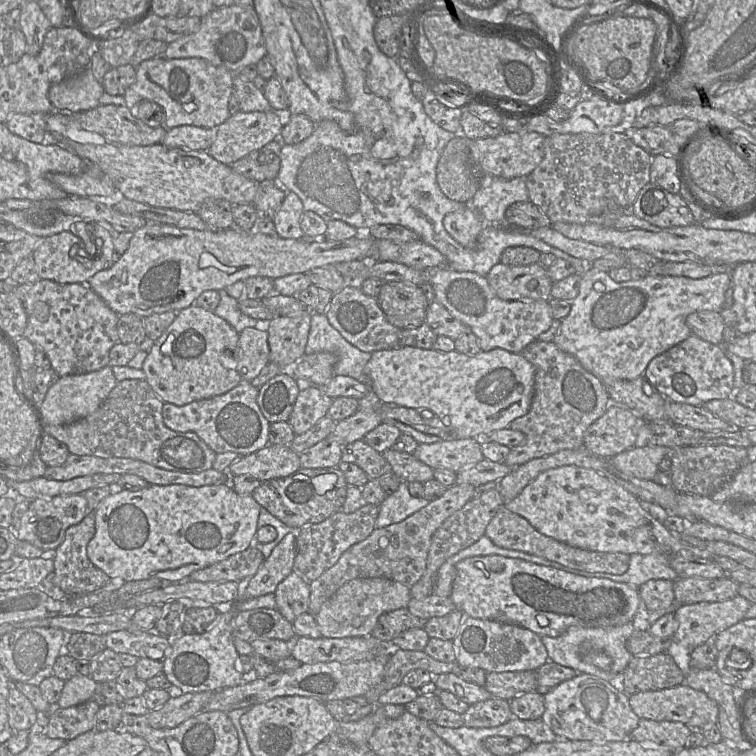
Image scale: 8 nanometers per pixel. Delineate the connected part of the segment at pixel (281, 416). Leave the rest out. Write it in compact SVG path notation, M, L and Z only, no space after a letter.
M281 372L259 388L257 403L270 423L288 421L299 392L296 379Z

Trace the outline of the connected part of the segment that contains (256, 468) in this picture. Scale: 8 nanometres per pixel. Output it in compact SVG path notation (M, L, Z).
M267 445L236 460L229 466L228 473L230 476L249 474L263 482L289 476L299 468L300 455L290 446Z

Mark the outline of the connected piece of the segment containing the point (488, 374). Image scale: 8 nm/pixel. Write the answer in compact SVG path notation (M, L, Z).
M405 346L371 354L364 368L364 374L370 379L370 390L388 404L430 410L440 419L450 439L472 438L479 442L481 437L477 436L488 436L493 431L507 428L513 420L524 416L530 409L535 369L520 353L494 348L469 356L456 350L443 352Z

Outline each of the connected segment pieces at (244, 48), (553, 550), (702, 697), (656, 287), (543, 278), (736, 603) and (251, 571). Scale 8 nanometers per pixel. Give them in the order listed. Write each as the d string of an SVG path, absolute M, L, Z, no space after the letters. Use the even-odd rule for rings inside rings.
M233 4L214 8L201 18L201 25L196 32L169 43L163 56L167 59L200 58L236 73L245 66L256 64L266 54L265 41L254 6Z
M503 506L498 509L489 522L485 535L499 547L537 555L576 570L623 574L629 566L629 555L626 553L592 551L555 540L540 533L525 518Z
M686 683L656 691L641 691L629 696L629 704L640 719L681 722L693 731L703 731L708 724L718 722L718 705L702 691Z
M587 268L581 274L579 293L571 301L570 312L561 320L553 342L559 349L574 356L603 384L615 380L634 380L644 375L654 357L692 334L686 324L689 314L698 311L720 312L730 285L730 273L698 279L647 274L639 280L615 282L608 273Z
M539 263L524 266L494 265L486 278L491 289L505 301L549 301L551 281L548 268Z
M740 595L722 602L678 605L675 610L678 628L672 639L693 649L745 619L750 606L751 603Z
M248 547L222 561L193 571L188 579L195 582L238 582L255 575L264 560L260 550Z

